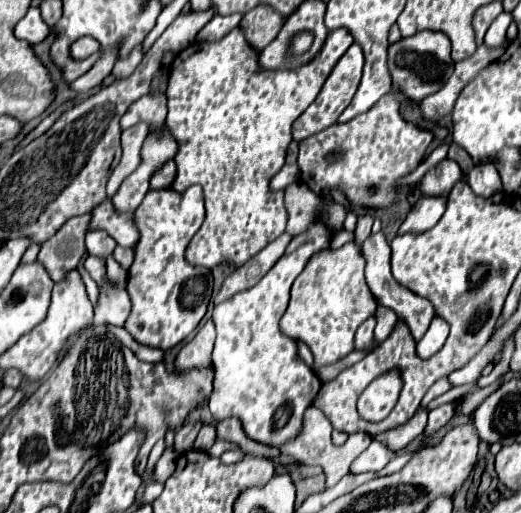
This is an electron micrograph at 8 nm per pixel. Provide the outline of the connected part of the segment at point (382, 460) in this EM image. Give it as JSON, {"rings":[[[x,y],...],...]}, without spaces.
{"rings":[[[371,442],[371,446],[353,462],[355,472],[377,472],[381,470],[393,456],[393,450],[381,446],[381,442]]]}

